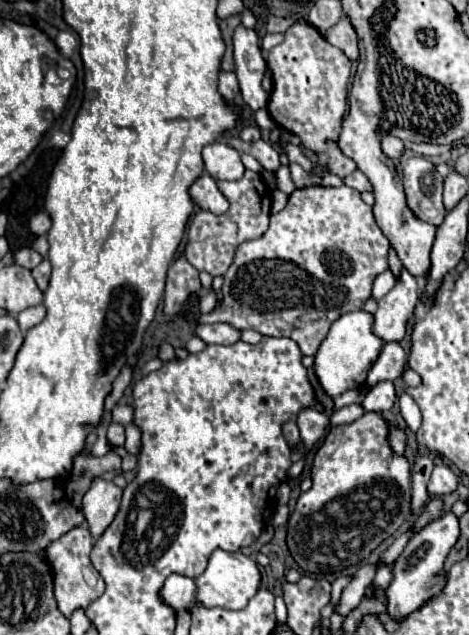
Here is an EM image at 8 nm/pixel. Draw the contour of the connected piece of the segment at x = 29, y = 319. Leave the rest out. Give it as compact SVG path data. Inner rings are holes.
M42 304L40 306L32 306L32 308L26 308L24 312L18 314L18 324L20 324L22 332L26 334L30 328L40 324L40 320L44 320L44 316L46 316L46 310L44 310Z

